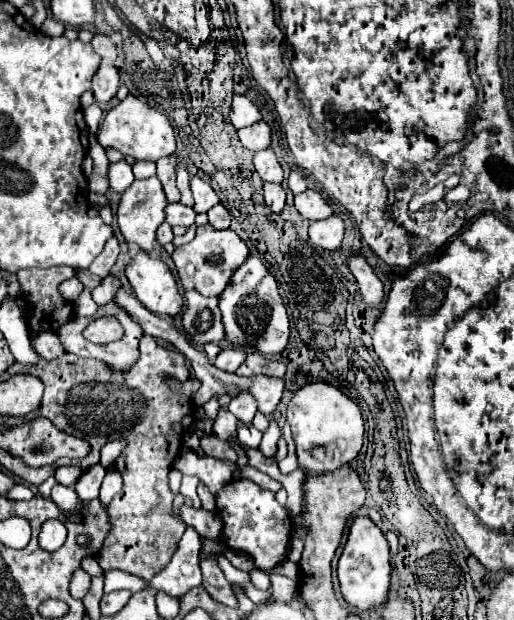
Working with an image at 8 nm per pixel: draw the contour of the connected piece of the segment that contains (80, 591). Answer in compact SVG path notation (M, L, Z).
M77 568L77 570L73 572L71 584L69 584L71 596L77 598L77 600L81 600L81 598L87 594L87 590L89 590L89 580L91 580L91 576L87 572L83 572L81 568Z

